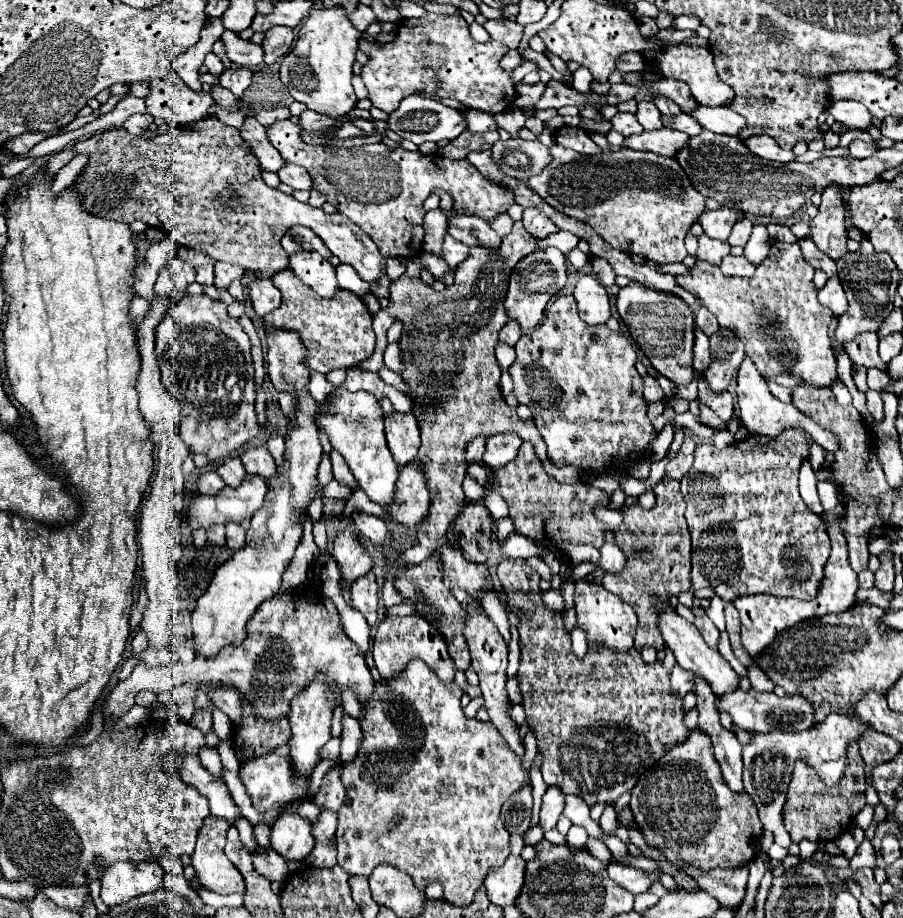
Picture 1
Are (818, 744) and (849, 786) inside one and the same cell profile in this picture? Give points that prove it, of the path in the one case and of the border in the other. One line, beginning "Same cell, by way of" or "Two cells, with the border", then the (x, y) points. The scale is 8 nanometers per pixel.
Two cells, with the border (843, 778), (844, 771), (847, 767), (848, 762), (848, 743), (850, 741), (857, 741)

